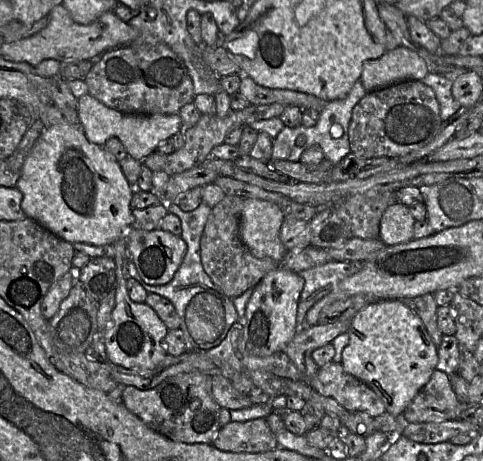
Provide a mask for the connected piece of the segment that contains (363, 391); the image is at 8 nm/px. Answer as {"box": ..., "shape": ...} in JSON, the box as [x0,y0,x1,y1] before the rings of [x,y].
{"box":[308,361,386,418],"shape":[[[331,361],[320,367],[317,374],[308,381],[308,384],[319,394],[333,398],[349,412],[366,412],[373,418],[386,412],[385,405],[380,397],[366,384],[346,373],[341,363]]]}

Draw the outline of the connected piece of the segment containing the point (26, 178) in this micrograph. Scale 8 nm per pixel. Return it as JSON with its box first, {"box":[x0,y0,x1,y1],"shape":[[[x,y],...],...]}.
{"box":[16,122,134,246],"shape":[[[65,122],[44,128],[25,158],[16,184],[23,195],[21,209],[26,217],[67,242],[94,246],[113,244],[134,222],[130,207],[133,187],[129,185],[119,165],[103,146],[87,140],[81,125]]]}

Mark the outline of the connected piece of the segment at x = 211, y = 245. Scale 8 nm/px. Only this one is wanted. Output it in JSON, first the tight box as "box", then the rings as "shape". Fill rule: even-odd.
{"box":[200,196,281,299],"shape":[[[225,196],[211,209],[200,240],[200,256],[204,271],[231,299],[239,297],[250,288],[255,288],[265,275],[281,267],[270,258],[256,258],[242,242],[239,227],[243,204],[244,199],[238,196]]]}

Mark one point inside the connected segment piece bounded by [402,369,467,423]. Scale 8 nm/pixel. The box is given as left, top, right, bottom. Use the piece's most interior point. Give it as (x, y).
(436, 402)

